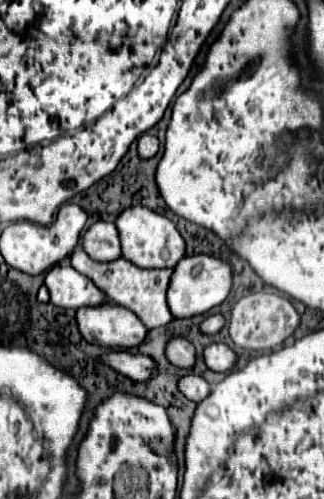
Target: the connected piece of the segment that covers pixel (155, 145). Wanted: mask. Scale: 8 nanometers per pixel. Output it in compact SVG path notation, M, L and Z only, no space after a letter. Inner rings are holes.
M145 133L145 135L139 137L137 149L139 149L139 155L141 155L143 159L149 159L149 157L153 157L153 155L159 151L159 139Z

